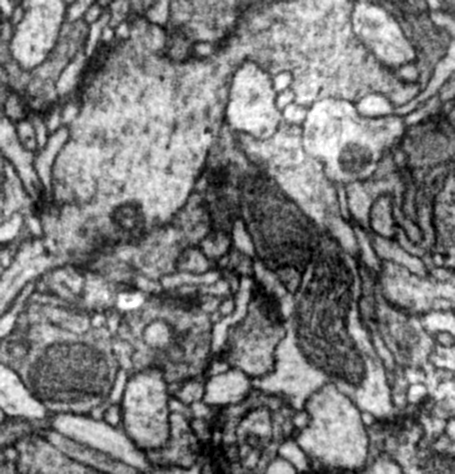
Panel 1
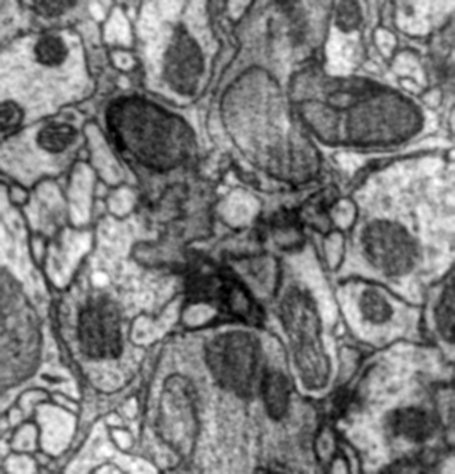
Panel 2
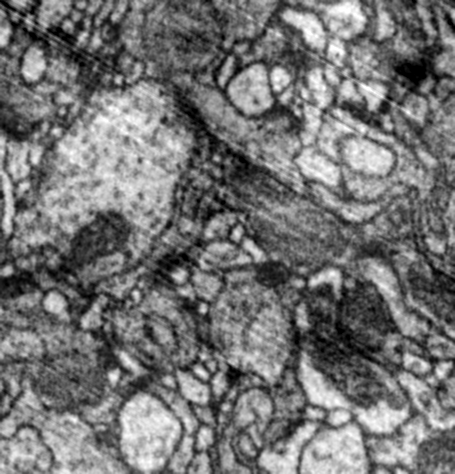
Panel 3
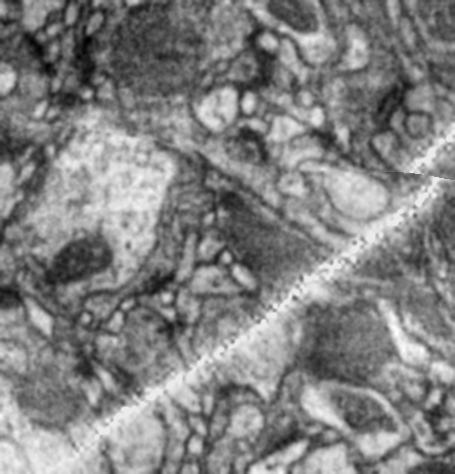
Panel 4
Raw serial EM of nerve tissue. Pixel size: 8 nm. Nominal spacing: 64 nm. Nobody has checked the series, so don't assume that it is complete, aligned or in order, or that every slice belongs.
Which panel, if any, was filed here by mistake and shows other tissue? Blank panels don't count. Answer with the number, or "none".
2

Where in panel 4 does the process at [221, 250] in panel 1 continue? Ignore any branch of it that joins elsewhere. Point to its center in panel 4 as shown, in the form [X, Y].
[213, 242]

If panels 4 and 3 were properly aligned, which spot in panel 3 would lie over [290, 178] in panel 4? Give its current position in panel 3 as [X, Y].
[298, 149]

